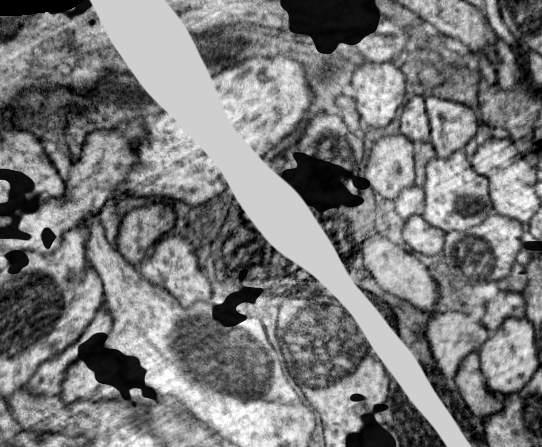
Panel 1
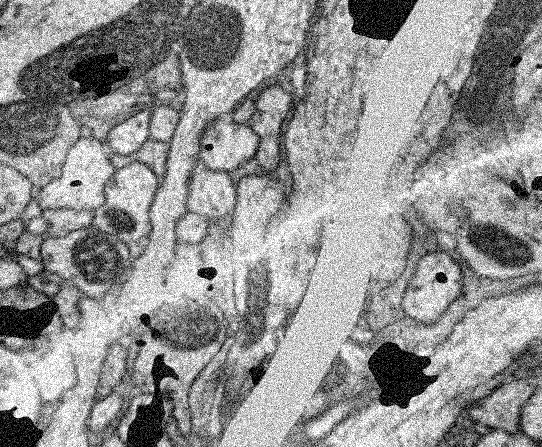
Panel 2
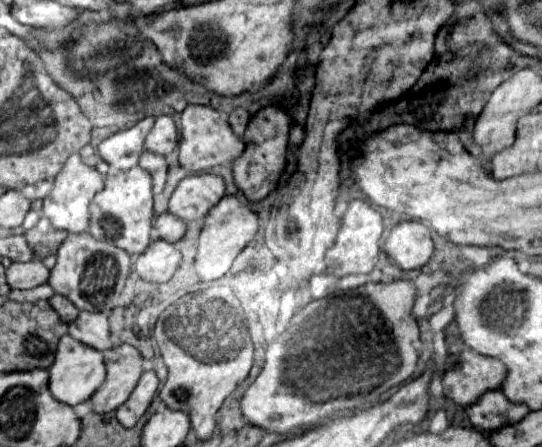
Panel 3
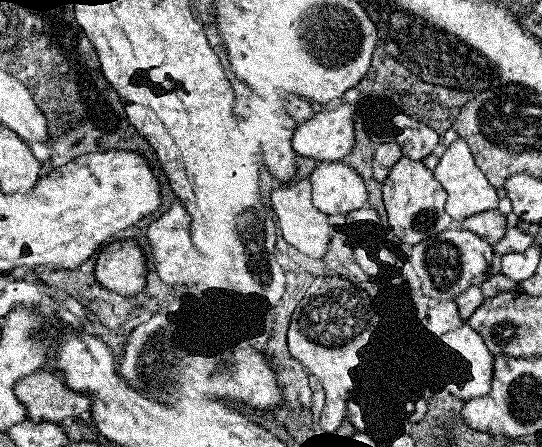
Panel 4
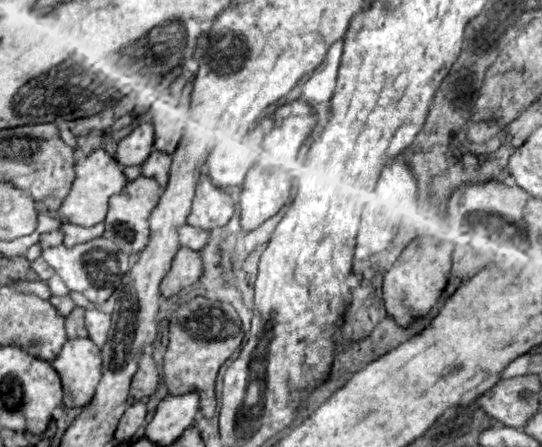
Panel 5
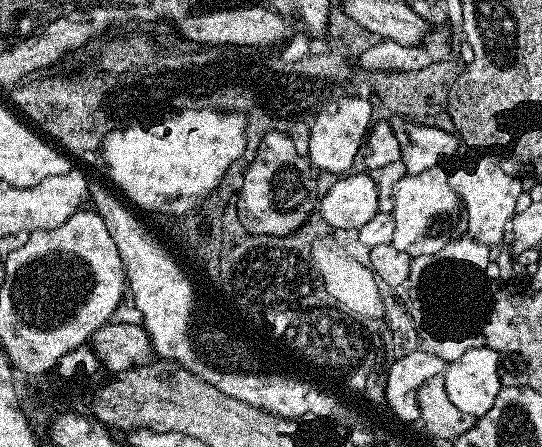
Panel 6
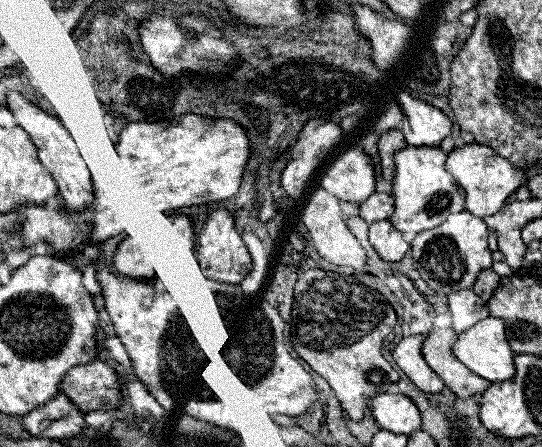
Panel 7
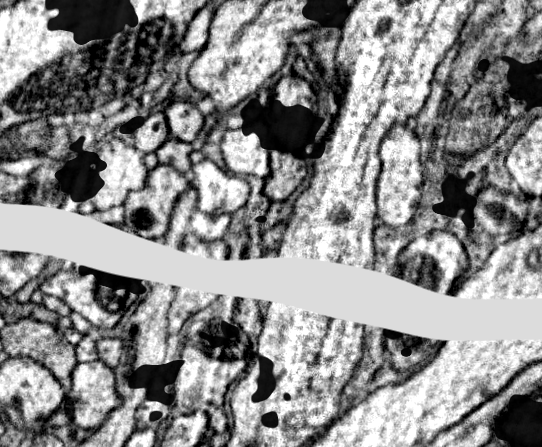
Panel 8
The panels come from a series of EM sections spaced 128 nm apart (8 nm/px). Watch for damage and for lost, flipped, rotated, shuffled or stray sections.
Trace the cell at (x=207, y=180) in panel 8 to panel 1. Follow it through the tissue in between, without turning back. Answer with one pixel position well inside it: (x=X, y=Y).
(x=392, y=164)

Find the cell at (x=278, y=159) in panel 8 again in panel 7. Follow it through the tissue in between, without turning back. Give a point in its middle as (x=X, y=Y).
(x=334, y=239)

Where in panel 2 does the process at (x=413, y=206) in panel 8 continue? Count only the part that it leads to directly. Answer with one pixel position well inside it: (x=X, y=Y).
(x=384, y=251)

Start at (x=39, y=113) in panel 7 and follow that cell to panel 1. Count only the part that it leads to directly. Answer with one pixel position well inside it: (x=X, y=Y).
(x=215, y=360)

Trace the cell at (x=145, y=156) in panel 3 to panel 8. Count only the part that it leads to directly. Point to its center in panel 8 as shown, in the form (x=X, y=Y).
(x=174, y=153)

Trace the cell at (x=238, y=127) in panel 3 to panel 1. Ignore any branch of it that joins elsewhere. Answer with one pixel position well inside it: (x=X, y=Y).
(x=351, y=117)

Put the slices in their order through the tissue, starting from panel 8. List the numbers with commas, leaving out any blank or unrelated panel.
8, 5, 2, 4, 3, 7, 6, 1

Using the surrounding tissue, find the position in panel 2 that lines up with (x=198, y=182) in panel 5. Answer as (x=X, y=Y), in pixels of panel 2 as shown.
(x=201, y=173)

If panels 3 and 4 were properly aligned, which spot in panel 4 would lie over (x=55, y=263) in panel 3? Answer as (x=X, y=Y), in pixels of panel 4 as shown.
(x=489, y=252)

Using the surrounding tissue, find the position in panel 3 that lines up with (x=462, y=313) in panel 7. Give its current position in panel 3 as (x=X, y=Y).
(x=82, y=332)

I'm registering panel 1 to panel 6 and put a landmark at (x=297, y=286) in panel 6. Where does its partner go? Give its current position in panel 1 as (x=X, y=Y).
(x=299, y=278)

